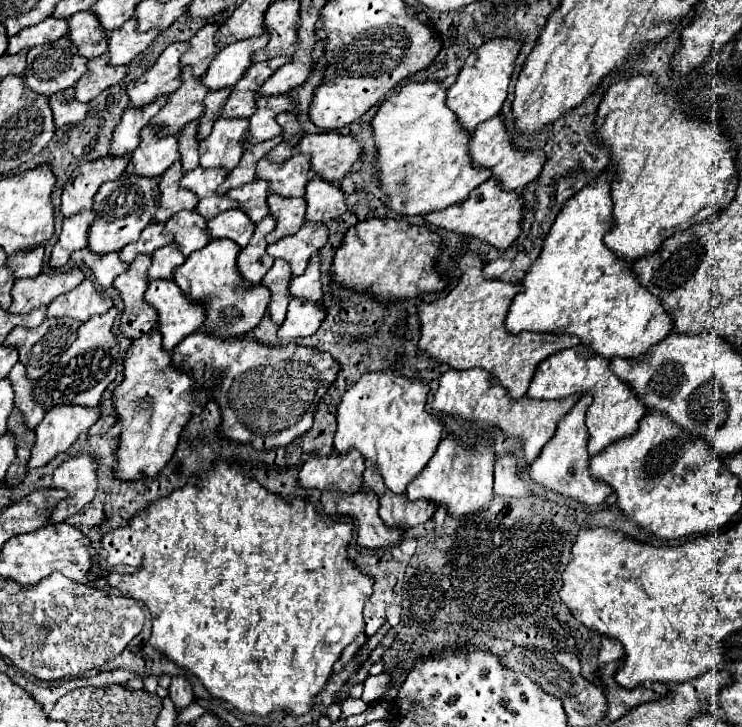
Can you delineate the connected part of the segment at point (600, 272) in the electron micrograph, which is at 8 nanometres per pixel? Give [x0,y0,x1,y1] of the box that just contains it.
[508,169,674,359]

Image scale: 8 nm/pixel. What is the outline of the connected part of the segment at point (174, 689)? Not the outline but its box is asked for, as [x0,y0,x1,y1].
[168,677,194,709]

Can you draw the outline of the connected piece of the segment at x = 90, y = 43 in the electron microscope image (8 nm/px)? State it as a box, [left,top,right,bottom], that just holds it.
[68,11,108,59]

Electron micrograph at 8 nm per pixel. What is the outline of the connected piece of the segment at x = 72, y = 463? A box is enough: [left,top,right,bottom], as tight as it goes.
[50,455,98,523]

